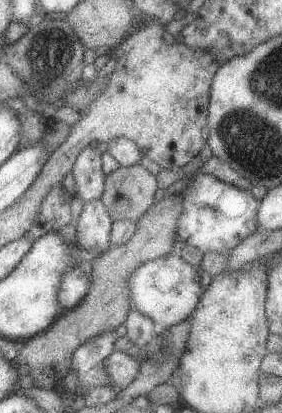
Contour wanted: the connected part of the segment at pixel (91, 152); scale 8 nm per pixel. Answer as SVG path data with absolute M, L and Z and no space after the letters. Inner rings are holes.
M85 147L73 167L76 193L82 203L103 197L107 182L102 169L102 153L96 147Z

